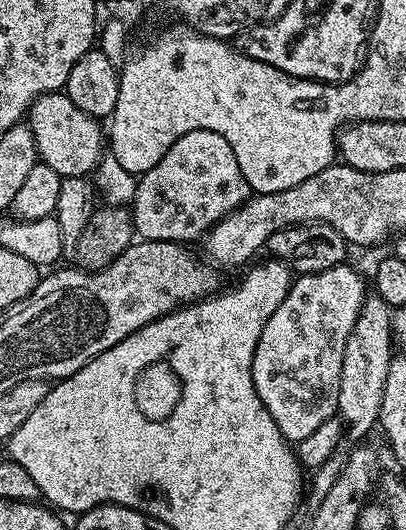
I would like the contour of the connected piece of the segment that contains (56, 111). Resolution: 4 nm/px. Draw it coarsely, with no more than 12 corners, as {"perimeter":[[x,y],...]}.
{"perimeter":[[63,91],[32,103],[39,160],[87,177],[105,153],[105,129]]}

